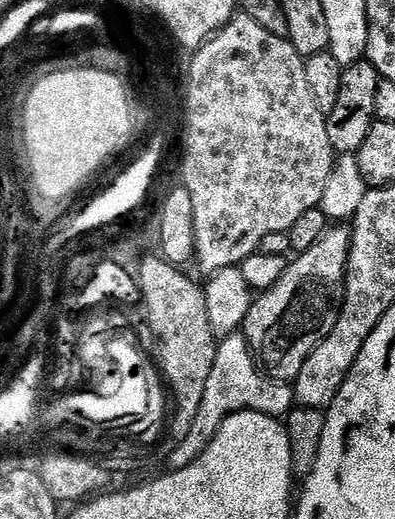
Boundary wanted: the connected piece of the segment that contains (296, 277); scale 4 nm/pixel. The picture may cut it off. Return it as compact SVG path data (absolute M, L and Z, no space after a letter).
M328 227L325 233L309 250L298 253L288 263L285 274L281 274L281 282L273 286L268 292L256 295L251 305L251 313L242 326L251 351L255 354L260 368L280 382L294 382L297 374L301 374L301 366L305 366L305 358L317 350L317 346L337 326L337 318L343 309L347 297L347 263L351 253L351 228Z

